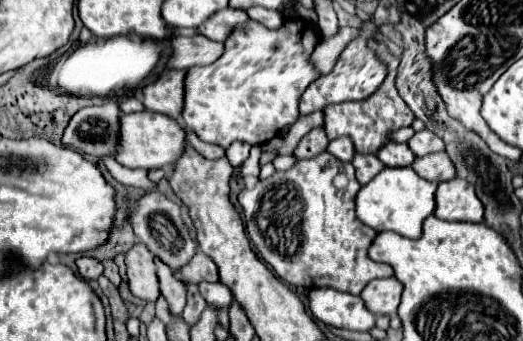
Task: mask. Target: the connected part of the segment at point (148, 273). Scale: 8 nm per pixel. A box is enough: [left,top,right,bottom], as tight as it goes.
[125,244,159,300]

